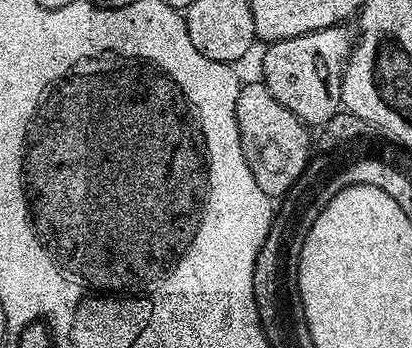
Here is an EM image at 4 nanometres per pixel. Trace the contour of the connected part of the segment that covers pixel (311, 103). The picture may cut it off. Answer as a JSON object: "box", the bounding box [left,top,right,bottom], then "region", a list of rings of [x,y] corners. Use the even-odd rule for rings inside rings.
{"box":[260,26,356,126],"region":[[[335,26],[296,38],[276,40],[262,56],[260,76],[272,98],[276,98],[280,106],[292,110],[292,114],[307,126],[326,124],[328,118],[342,108],[342,75],[356,43],[355,33],[351,29],[350,32],[346,26]]]}

